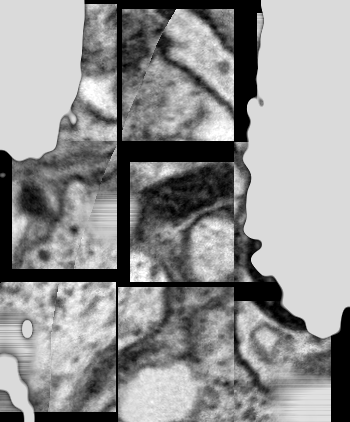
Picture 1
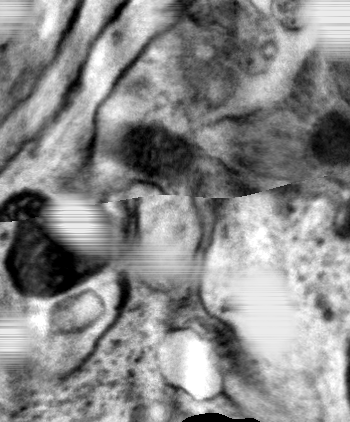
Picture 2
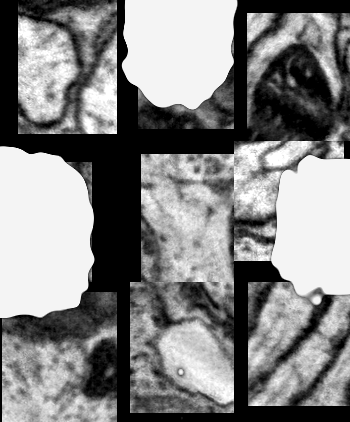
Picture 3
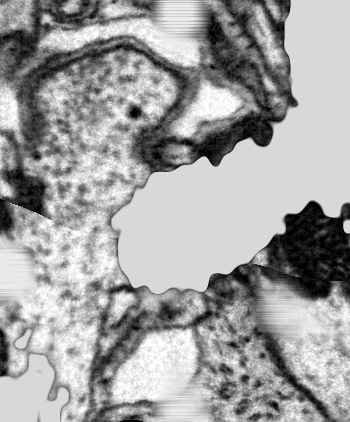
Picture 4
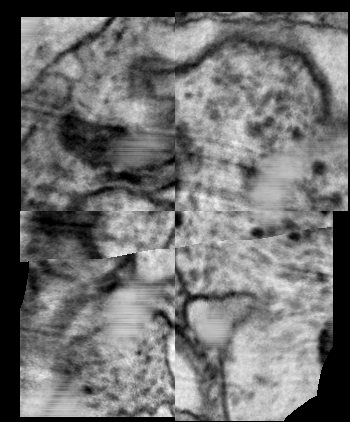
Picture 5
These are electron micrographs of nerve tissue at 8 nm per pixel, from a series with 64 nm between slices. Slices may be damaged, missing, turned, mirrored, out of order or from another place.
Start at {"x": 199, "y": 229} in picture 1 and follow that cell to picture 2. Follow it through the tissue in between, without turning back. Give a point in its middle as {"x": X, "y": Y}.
{"x": 168, "y": 220}

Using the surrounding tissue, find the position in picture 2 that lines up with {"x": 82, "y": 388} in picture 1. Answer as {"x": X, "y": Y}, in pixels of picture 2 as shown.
{"x": 269, "y": 382}

